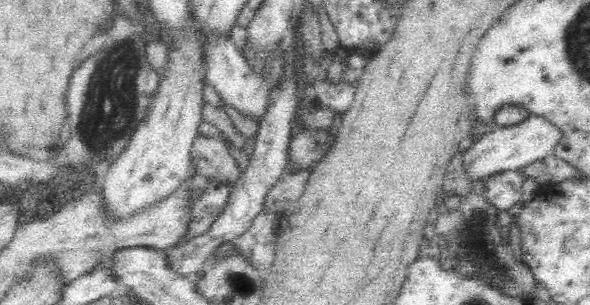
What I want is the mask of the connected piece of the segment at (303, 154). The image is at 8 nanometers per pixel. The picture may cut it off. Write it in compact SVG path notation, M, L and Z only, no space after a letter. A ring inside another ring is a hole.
M311 126L290 141L287 157L293 165L298 165L302 169L311 169L326 151L331 139L332 134L330 132L320 132Z

